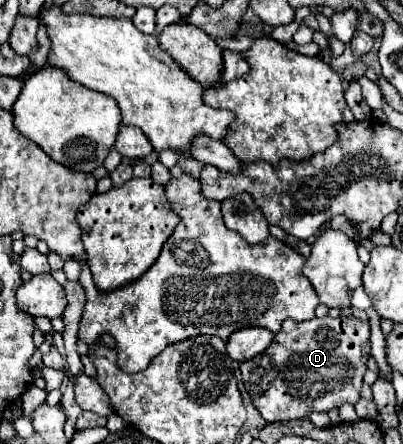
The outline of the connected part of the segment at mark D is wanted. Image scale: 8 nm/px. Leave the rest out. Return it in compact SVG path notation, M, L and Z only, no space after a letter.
M324 316L306 322L286 320L266 352L240 364L244 386L250 392L254 406L258 408L258 412L266 422L298 420L298 418L308 418L310 412L328 412L346 402L356 404L360 398L362 376L370 352L368 338L370 338L368 322L362 322L354 316L338 316L338 318Z

